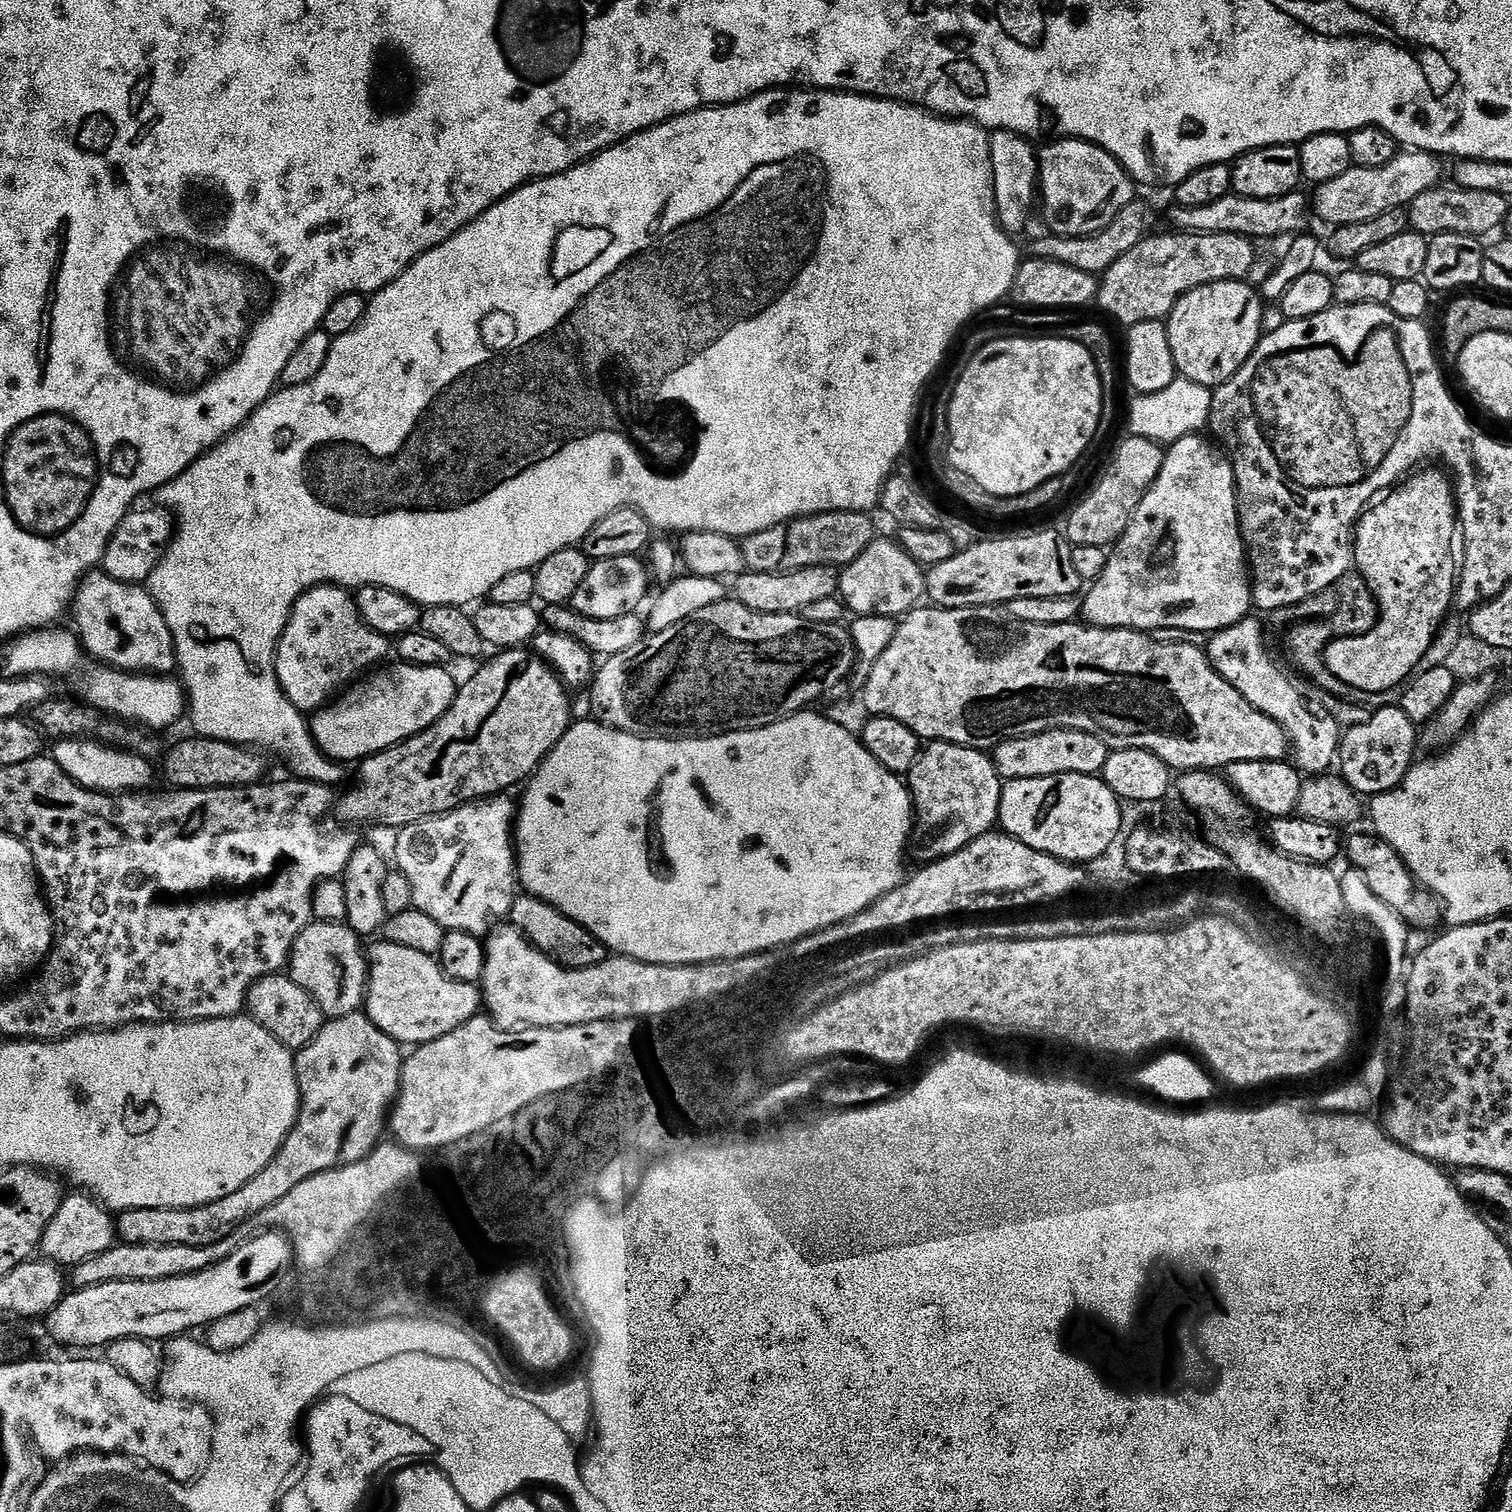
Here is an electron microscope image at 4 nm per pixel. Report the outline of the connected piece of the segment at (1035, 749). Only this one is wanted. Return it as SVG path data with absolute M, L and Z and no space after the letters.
M1055 728L1033 736L1003 740L994 749L994 759L996 772L1004 782L1022 778L1033 780L1062 774L1095 776L1103 773L1109 751L1106 742L1102 742L1102 738L1098 738L1094 734L1086 734L1082 730Z

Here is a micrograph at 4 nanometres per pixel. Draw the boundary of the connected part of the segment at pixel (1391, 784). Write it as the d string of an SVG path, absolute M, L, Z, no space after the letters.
M1399 706L1377 708L1371 713L1369 720L1356 724L1352 729L1345 731L1340 738L1338 753L1338 772L1344 781L1351 786L1361 797L1371 798L1380 796L1384 792L1392 792L1404 780L1404 775L1414 766L1412 754L1418 749L1418 726Z

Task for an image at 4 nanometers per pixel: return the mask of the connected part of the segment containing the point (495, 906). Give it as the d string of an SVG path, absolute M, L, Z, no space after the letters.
M501 794L483 800L471 800L453 812L425 818L399 829L396 852L400 856L408 856L402 864L402 871L410 878L412 887L418 893L419 907L446 930L483 937L507 917L504 916L507 912L509 915L513 911L518 899L518 857L512 828L512 815L516 808L508 798Z

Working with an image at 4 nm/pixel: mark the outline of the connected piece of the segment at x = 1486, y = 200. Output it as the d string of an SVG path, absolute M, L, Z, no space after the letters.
M1437 186L1426 190L1418 194L1414 202L1406 205L1411 231L1421 232L1423 236L1429 238L1447 232L1484 238L1487 232L1499 229L1510 214L1510 201L1502 194L1490 194L1482 190L1462 190L1455 186L1444 187Z

